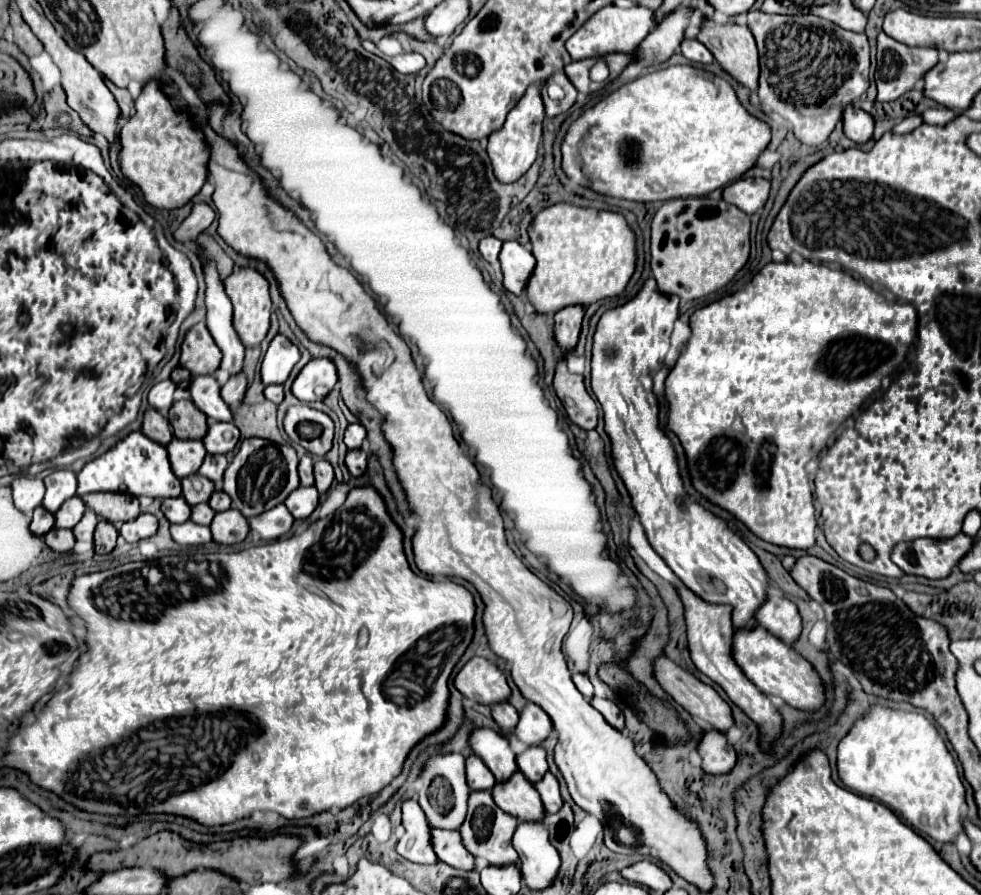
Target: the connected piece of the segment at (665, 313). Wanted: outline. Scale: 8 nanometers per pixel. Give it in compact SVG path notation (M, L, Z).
M648 278L630 302L608 310L594 334L592 392L602 406L604 430L612 442L612 464L624 480L650 546L700 598L734 606L732 622L736 628L744 628L748 622L754 626L754 614L768 592L766 570L758 556L720 516L690 502L682 484L676 450L658 422L652 370L664 364L676 316L678 298L658 292L654 278Z

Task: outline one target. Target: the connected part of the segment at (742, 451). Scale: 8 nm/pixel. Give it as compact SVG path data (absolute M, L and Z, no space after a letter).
M788 260L780 264L778 262L766 264L742 292L726 296L694 312L694 316L690 318L690 328L692 328L692 336L686 344L686 350L680 354L676 366L666 378L666 398L670 400L668 428L680 438L686 450L694 488L702 496L706 496L712 504L718 504L720 508L732 512L758 538L766 542L786 546L786 548L802 548L802 550L814 546L816 516L814 516L814 504L812 504L812 488L808 488L810 484L808 484L806 464L822 452L822 448L828 444L830 434L838 430L864 404L864 400L868 400L876 390L880 390L882 378L892 376L896 368L906 360L912 346L912 338L916 338L916 330L918 330L916 308L906 302L900 302L900 304L888 302L872 286L856 280L846 272L830 270L828 266L812 264L808 260L804 260L802 264L794 264Z

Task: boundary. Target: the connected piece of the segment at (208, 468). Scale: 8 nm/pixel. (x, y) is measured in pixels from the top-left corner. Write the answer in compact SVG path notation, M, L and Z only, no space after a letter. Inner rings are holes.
M208 454L208 456L204 458L198 474L210 478L210 480L216 482L216 486L220 488L220 486L222 486L222 474L224 474L226 466L228 466L228 458L226 458L226 456L212 456L212 454Z

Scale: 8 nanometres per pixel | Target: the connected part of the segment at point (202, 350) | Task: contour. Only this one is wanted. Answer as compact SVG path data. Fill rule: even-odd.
M200 322L192 326L182 342L180 366L190 370L194 376L200 376L200 374L212 374L220 366L220 360L222 360L220 348L208 334L206 324Z

